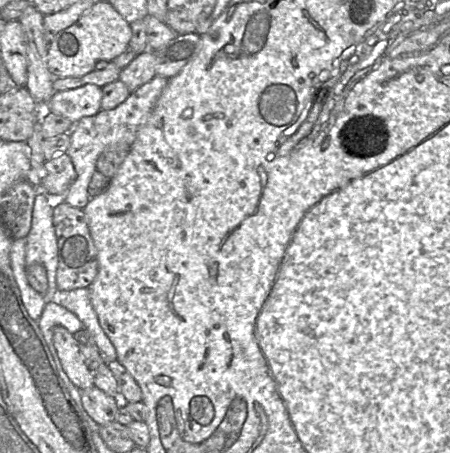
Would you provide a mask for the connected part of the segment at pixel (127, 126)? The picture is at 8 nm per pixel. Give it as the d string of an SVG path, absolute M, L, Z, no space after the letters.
M155 76L148 83L140 86L129 97L116 108L111 110L100 110L93 116L87 116L74 124L73 128L67 132L70 135L70 146L66 153L72 160L76 177L71 182L67 192L60 199L69 205L84 209L90 197L88 185L96 169L96 162L99 155L110 145L116 143L126 143L132 145L135 141L138 130L146 123L163 89L169 79Z

